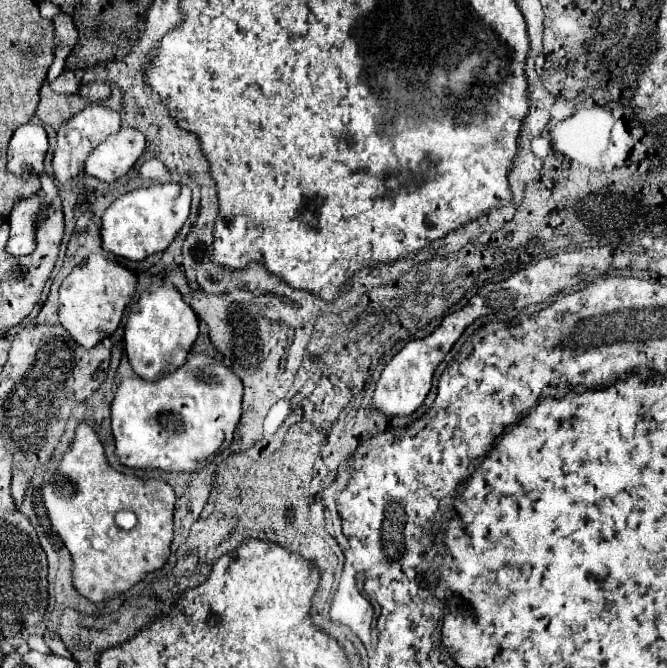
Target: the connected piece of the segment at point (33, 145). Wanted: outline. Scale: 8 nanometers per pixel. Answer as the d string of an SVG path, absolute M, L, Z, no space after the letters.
M28 122L14 130L8 146L6 170L16 176L40 176L44 172L44 156L48 152L46 130Z

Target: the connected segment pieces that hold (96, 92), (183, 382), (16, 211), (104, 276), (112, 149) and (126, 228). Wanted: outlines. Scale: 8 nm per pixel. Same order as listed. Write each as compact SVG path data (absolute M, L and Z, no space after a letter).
M92 82L92 84L80 86L78 94L90 102L104 102L110 98L110 86L104 82Z
M190 354L184 366L156 382L148 382L138 376L122 380L112 402L112 434L116 440L118 460L130 468L152 468L164 472L196 472L208 466L232 444L234 430L242 414L242 392L244 388L240 378L222 362L206 354Z
M34 194L26 200L20 200L10 212L8 224L10 224L10 238L6 244L6 252L12 256L26 256L32 254L36 248L34 240L34 224L40 208L46 206L46 202Z
M90 254L90 258L76 266L60 286L60 322L70 336L84 348L94 348L102 338L110 336L122 322L126 306L136 294L136 274L128 268L108 260L102 254Z
M122 128L116 136L104 140L92 152L92 156L88 156L84 172L104 182L118 180L126 176L128 170L136 164L144 152L144 146L146 140L140 130Z
M150 184L124 194L102 216L104 250L128 260L144 260L154 252L166 250L184 226L190 202L190 188L184 184Z

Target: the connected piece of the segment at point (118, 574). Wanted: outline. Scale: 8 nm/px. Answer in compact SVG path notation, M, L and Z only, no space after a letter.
M80 422L76 428L76 438L64 454L58 468L48 470L42 486L44 504L48 508L50 522L74 560L74 586L76 590L92 600L112 600L122 592L128 592L134 584L146 578L146 574L160 570L170 556L172 542L172 512L174 512L174 490L162 480L142 480L136 476L116 472L104 456L104 448L96 432Z

